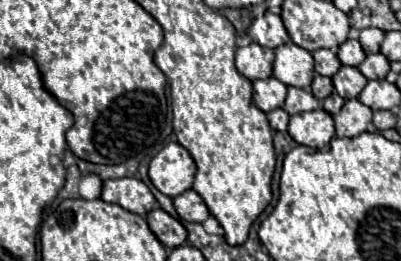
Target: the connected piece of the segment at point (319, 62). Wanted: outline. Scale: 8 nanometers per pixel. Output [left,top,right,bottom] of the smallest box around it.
[312,48,342,76]

